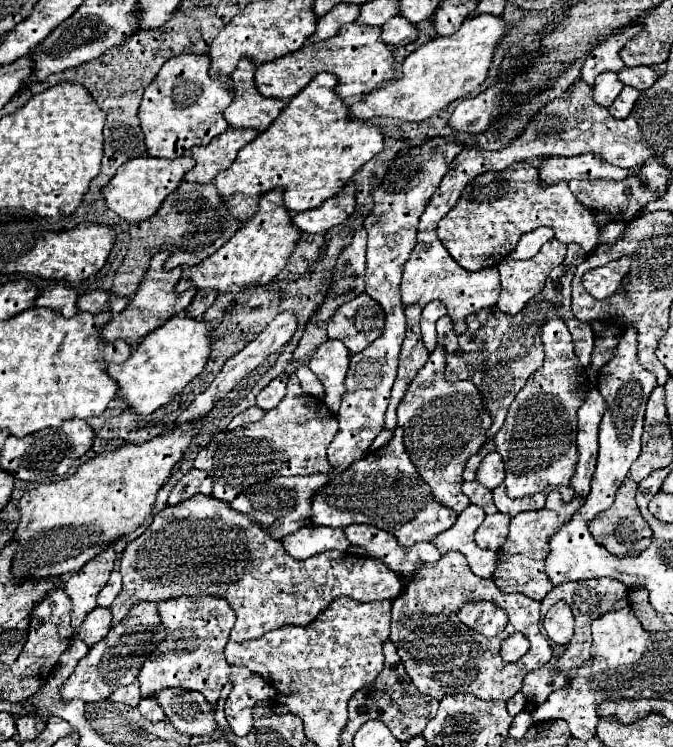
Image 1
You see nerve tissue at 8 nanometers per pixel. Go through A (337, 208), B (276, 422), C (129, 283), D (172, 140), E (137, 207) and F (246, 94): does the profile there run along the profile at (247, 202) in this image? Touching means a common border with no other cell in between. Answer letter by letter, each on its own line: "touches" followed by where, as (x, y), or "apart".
A: touches (324, 201)
B: apart
C: touches (224, 205)
D: apart
E: apart
F: touches (275, 118)

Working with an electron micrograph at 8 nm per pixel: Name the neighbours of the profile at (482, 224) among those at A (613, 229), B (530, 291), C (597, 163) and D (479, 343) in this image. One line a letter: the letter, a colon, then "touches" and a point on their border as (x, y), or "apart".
A: touches (598, 236)
B: touches (560, 240)
C: touches (547, 182)
D: touches (580, 246)

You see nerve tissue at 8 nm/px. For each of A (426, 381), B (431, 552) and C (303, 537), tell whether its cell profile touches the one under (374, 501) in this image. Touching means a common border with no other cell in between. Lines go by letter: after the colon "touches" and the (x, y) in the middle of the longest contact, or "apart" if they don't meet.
A: touches (420, 474)
B: touches (388, 532)
C: touches (325, 525)

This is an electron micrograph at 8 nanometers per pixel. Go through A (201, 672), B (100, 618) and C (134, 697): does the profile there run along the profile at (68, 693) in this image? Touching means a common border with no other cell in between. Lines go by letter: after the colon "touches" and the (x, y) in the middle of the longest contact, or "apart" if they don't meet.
A: touches (158, 643)
B: touches (102, 638)
C: touches (120, 687)

